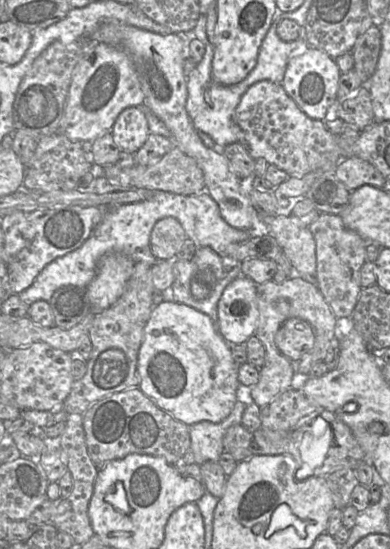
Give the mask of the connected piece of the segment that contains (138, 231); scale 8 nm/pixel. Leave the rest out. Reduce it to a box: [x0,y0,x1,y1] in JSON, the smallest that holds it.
[18,190,255,305]

